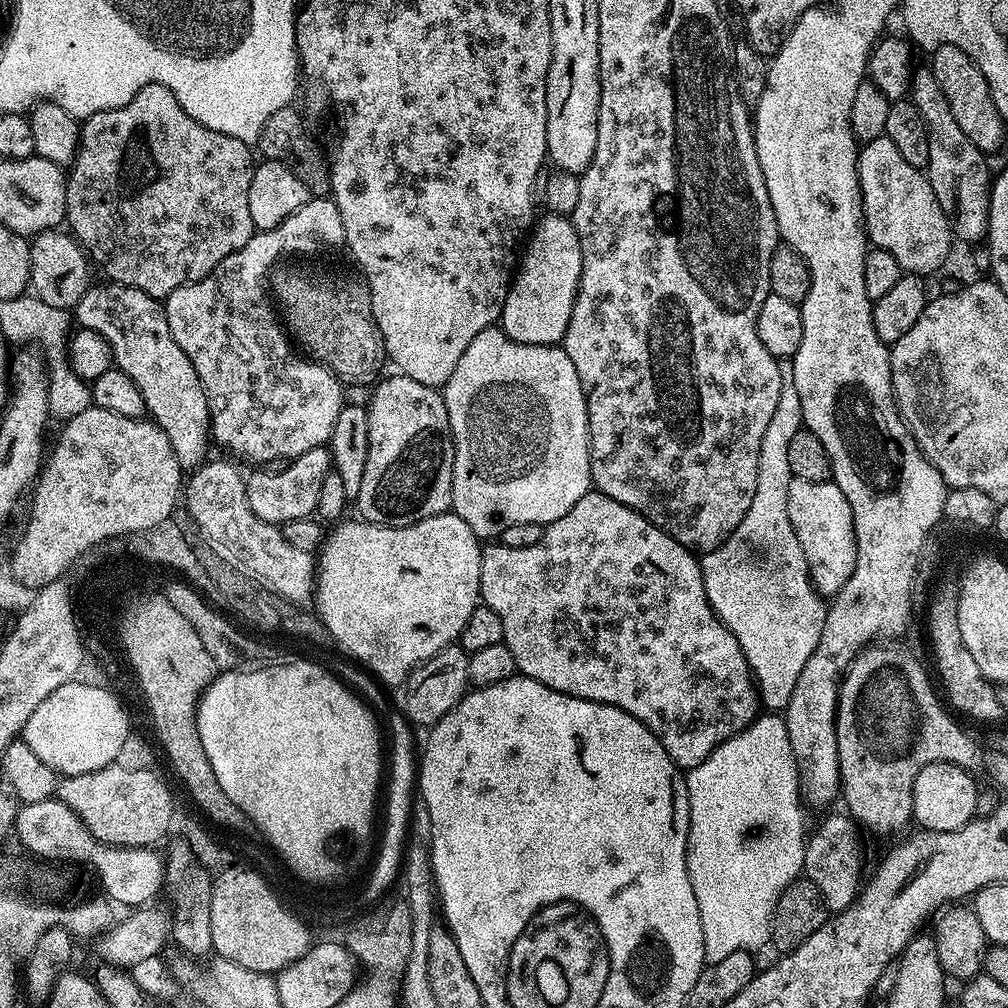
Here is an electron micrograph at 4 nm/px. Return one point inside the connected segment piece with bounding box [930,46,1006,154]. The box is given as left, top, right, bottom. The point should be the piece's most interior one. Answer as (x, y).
(965, 86)

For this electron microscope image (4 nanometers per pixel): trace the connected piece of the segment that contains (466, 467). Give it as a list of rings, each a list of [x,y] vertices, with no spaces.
[[[498,326],[482,330],[466,346],[458,366],[454,366],[454,374],[442,385],[442,395],[454,446],[451,511],[476,536],[499,537],[506,526],[518,522],[553,524],[592,488],[588,400],[584,390],[580,374],[574,370],[574,362],[570,362],[570,354],[566,354],[563,346],[514,342]]]

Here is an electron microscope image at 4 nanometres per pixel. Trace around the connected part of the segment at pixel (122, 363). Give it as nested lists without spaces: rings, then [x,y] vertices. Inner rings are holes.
[[[111,282],[104,284],[93,283],[86,294],[82,294],[82,302],[78,302],[74,310],[75,323],[102,334],[106,342],[110,342],[115,367],[138,386],[145,413],[164,431],[166,438],[170,438],[174,458],[178,458],[181,469],[199,468],[210,456],[210,418],[206,394],[198,370],[194,370],[194,362],[190,362],[182,346],[174,342],[161,301],[142,294],[137,288]]]

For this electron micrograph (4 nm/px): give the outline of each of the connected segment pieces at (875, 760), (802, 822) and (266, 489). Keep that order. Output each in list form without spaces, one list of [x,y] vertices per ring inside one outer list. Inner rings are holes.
[[[880,642],[859,652],[852,659],[852,665],[844,671],[844,678],[840,682],[840,693],[836,699],[836,741],[838,742],[838,766],[840,767],[840,796],[842,801],[844,800],[845,806],[848,807],[845,808],[847,815],[851,816],[865,833],[873,832],[876,836],[888,836],[891,832],[896,832],[899,828],[910,824],[912,803],[914,802],[914,780],[918,778],[918,772],[922,770],[922,766],[930,766],[930,762],[950,762],[969,770],[976,770],[976,767],[979,764],[981,767],[982,764],[982,752],[980,756],[979,746],[956,725],[955,718],[957,719],[957,717],[949,711],[945,701],[940,696],[941,701],[936,697],[936,688],[932,685],[932,680],[928,677],[923,662],[910,649],[895,648],[892,644],[895,643]]]
[[[760,714],[752,721],[748,727],[743,728],[738,734],[734,734],[726,742],[721,744],[712,751],[703,762],[698,766],[687,769],[686,779],[688,782],[688,797],[690,798],[690,826],[688,827],[688,873],[690,874],[690,886],[694,886],[694,898],[698,898],[698,918],[702,918],[702,942],[704,943],[704,962],[705,964],[713,964],[714,962],[722,962],[722,958],[728,957],[735,952],[750,952],[755,953],[756,948],[760,948],[763,944],[769,943],[772,934],[772,911],[776,908],[776,903],[780,897],[780,892],[786,890],[786,886],[791,880],[797,879],[801,875],[804,867],[804,845],[806,837],[810,832],[810,824],[808,828],[808,820],[804,817],[804,808],[806,809],[805,801],[802,799],[800,790],[800,767],[796,764],[796,755],[790,746],[790,734],[786,730],[786,722],[783,715],[780,714]]]
[[[327,447],[306,450],[306,454],[285,463],[281,472],[272,470],[256,470],[246,480],[246,498],[250,502],[250,510],[258,514],[267,524],[283,526],[292,520],[306,519],[315,513],[318,506],[318,493],[322,491],[322,482],[326,474],[333,471],[332,453]]]

